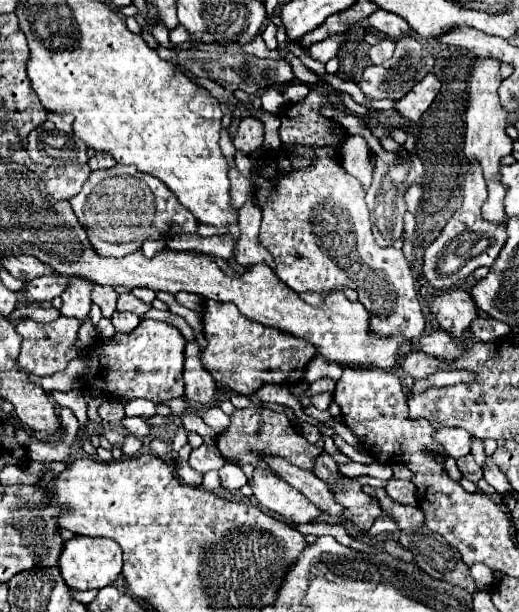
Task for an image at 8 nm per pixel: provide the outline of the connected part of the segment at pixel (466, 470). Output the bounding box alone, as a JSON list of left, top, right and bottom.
[456,454,482,482]

